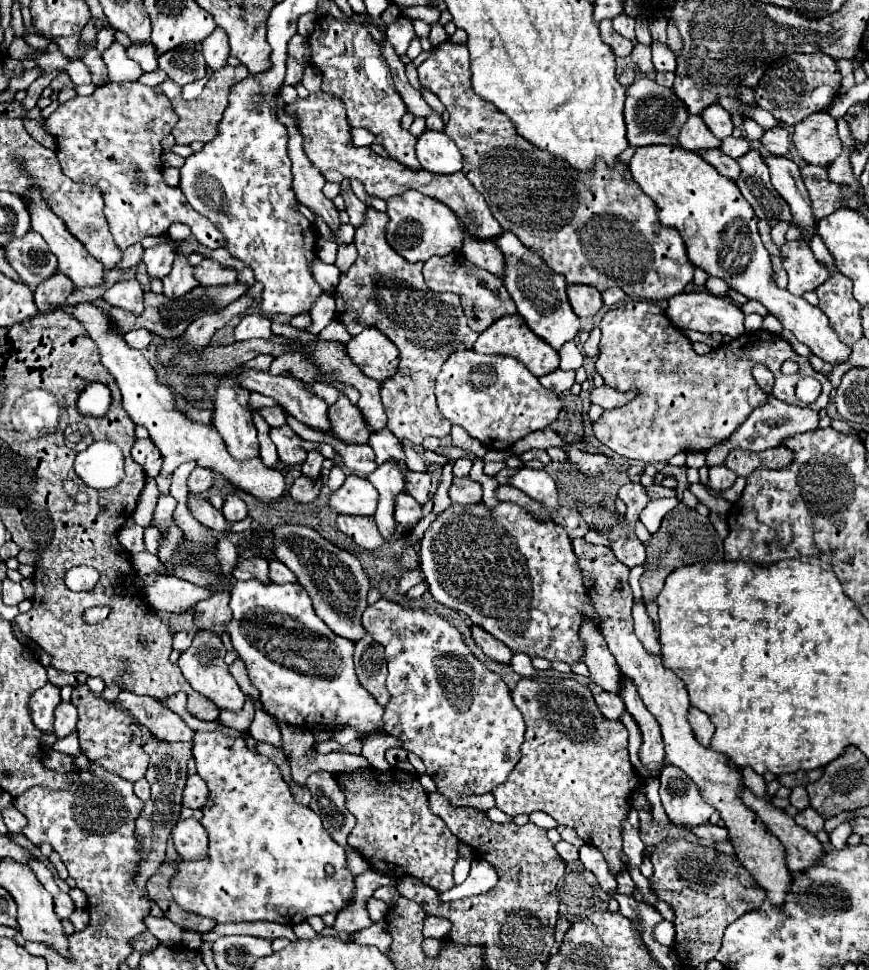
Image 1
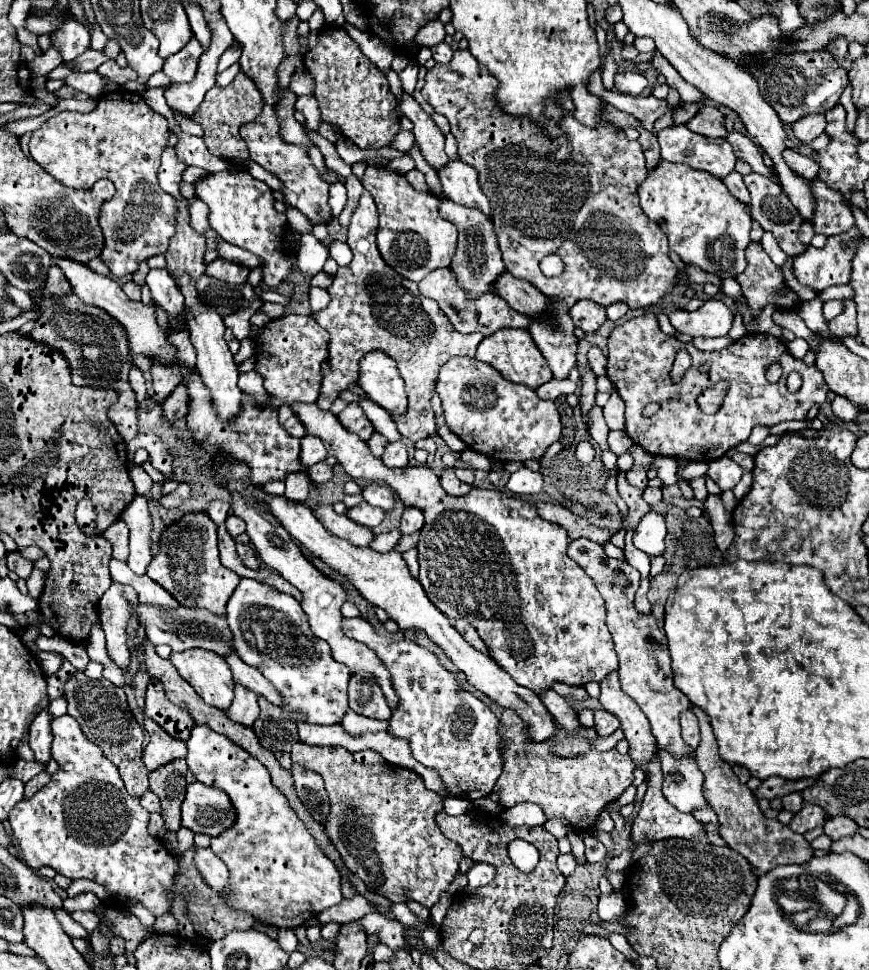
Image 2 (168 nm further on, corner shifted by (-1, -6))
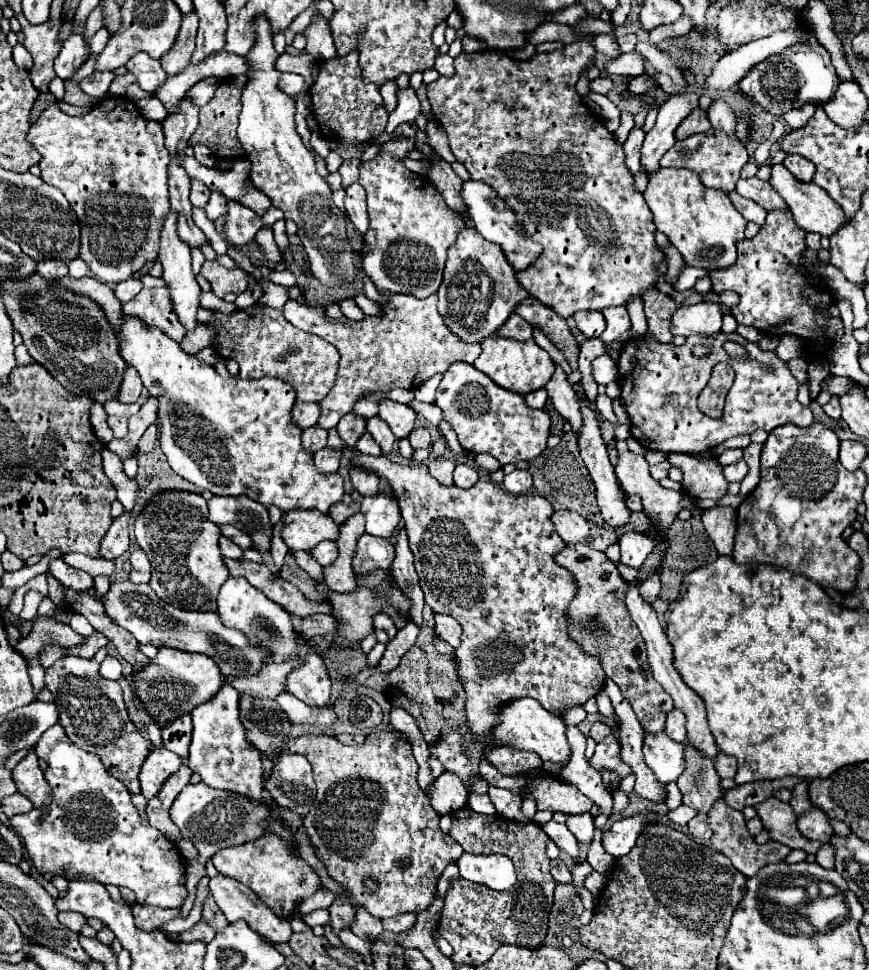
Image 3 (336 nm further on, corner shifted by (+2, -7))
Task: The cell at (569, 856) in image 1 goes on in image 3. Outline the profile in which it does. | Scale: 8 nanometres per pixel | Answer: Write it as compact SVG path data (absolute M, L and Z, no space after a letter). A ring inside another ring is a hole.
M560 859L550 861L550 873L552 873L552 877L554 877L556 883L570 883L572 881L572 875L570 875L568 867Z

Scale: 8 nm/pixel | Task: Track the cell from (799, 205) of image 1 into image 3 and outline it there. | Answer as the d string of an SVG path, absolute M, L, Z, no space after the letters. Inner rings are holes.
M714 97L712 105L710 105L710 109L706 113L708 113L708 119L710 119L714 129L722 129L722 131L726 131L730 135L736 133L736 115L734 115L734 111L728 105L726 99Z

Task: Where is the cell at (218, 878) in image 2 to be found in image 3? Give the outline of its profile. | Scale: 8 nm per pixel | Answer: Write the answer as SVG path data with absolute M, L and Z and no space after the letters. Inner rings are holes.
M218 875L218 877L212 877L210 879L210 893L212 893L216 905L220 907L220 911L226 915L228 923L234 923L238 919L244 919L250 925L250 929L258 931L258 935L262 939L266 939L266 943L270 943L270 945L288 943L288 939L292 935L292 929L290 929L288 919L282 919L282 917L274 915L262 901L258 901L256 893L250 887L234 881L234 879L226 877L226 875Z

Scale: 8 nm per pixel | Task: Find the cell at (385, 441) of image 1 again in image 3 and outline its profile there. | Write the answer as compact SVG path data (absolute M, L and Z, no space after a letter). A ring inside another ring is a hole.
M364 433L364 435L358 439L356 449L358 449L360 453L364 453L364 455L382 455L378 443L370 437L370 433Z

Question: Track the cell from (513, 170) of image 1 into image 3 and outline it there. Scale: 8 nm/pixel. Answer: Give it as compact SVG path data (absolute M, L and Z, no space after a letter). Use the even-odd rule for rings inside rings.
M594 35L580 39L576 43L564 45L562 49L556 49L556 51L536 53L530 61L514 61L514 59L506 57L504 53L494 53L494 51L462 53L460 57L454 59L454 67L456 67L454 77L450 77L450 79L440 77L438 81L428 85L428 99L432 105L432 115L442 125L442 129L448 133L450 149L456 155L456 161L460 161L468 169L470 177L480 179L480 181L488 183L492 189L496 189L498 195L502 195L506 199L506 203L516 211L518 221L522 223L524 231L530 237L534 237L534 241L542 243L542 247L544 247L544 253L538 259L538 265L522 275L516 275L516 279L522 283L524 289L528 289L534 297L538 297L540 303L550 305L564 319L574 315L576 311L582 311L582 309L598 309L600 311L600 309L612 307L612 305L626 305L628 297L640 297L640 293L644 289L650 289L656 285L656 279L658 279L656 265L664 259L664 255L658 251L656 241L654 241L656 227L652 223L650 207L646 205L644 197L634 191L634 179L624 165L622 145L616 143L616 137L602 125L602 121L582 103L580 95L576 93L576 83L578 83L580 75L594 63L596 49L592 45L592 37Z

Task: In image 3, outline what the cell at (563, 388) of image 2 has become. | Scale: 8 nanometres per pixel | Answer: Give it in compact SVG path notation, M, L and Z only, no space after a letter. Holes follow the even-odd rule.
M538 389L538 391L532 391L532 393L524 395L526 405L530 405L532 409L542 409L542 407L544 407L544 403L546 403L546 399L548 399L546 389Z

